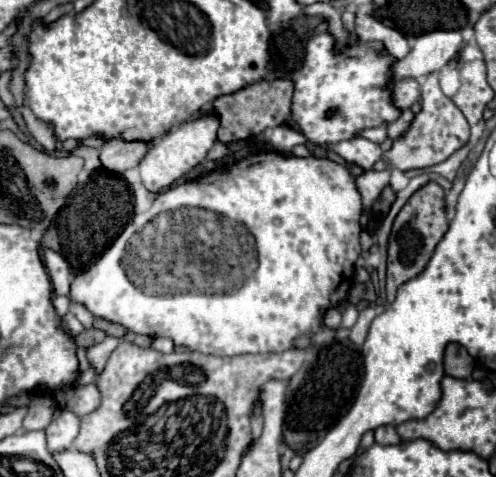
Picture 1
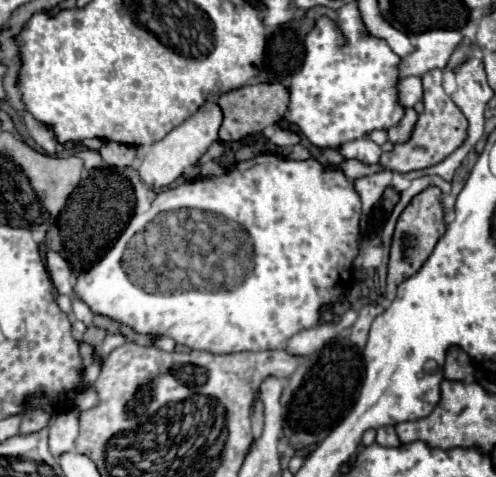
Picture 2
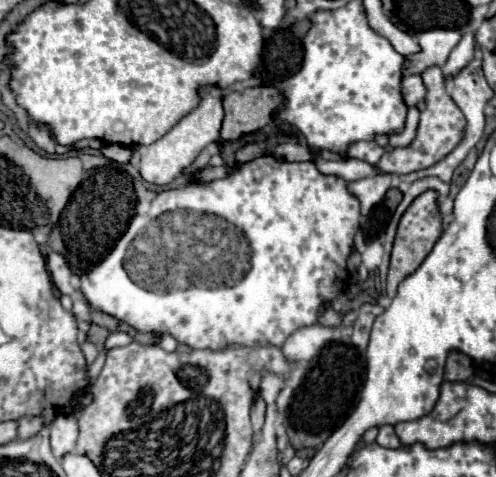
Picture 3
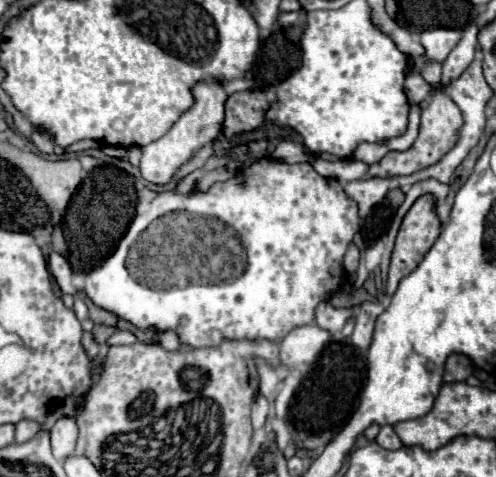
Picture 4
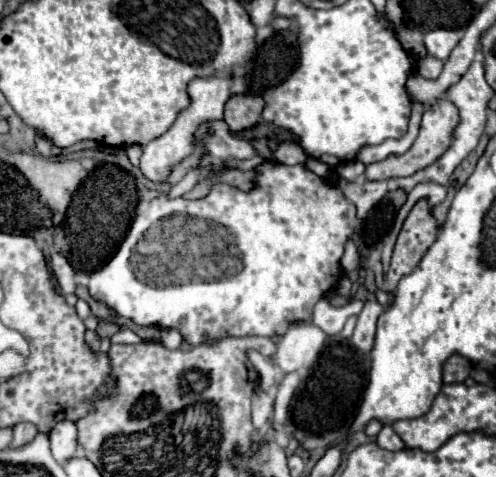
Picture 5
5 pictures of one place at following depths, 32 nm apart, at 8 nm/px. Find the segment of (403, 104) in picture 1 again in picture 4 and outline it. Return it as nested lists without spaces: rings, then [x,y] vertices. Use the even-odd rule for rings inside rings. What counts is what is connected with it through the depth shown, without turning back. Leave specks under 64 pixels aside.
[[[410,72],[408,78],[406,78],[406,84],[404,84],[404,90],[406,90],[406,96],[408,96],[408,102],[410,104],[420,104],[424,100],[428,100],[428,96],[436,90],[434,86],[430,86],[418,72]]]

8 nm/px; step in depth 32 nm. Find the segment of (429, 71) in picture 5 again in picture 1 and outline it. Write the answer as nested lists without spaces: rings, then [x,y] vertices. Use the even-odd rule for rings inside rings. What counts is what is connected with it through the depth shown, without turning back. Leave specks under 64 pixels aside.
[[[432,72],[422,80],[422,110],[416,114],[410,130],[404,136],[400,136],[398,140],[394,140],[392,150],[382,154],[382,160],[388,166],[398,168],[402,172],[416,170],[416,168],[428,168],[428,166],[444,162],[458,148],[462,148],[468,142],[468,138],[470,138],[470,128],[468,128],[464,114],[440,90],[438,72]]]

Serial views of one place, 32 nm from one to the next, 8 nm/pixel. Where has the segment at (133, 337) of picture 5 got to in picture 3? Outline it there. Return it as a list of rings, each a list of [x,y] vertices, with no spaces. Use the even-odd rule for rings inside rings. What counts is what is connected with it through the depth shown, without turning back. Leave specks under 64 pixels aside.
[[[112,332],[110,336],[108,336],[108,340],[106,340],[106,348],[114,348],[114,346],[124,346],[124,344],[130,344],[134,338],[130,336],[130,334],[126,334],[126,332]]]

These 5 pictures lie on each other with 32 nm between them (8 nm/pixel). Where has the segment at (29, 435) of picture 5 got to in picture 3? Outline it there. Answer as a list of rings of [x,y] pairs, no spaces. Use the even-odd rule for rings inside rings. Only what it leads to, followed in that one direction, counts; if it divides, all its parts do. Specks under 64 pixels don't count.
[[[32,416],[32,418],[20,418],[18,420],[18,440],[24,440],[28,436],[34,436],[36,432],[40,432],[44,428],[44,422],[42,418],[38,416]]]

